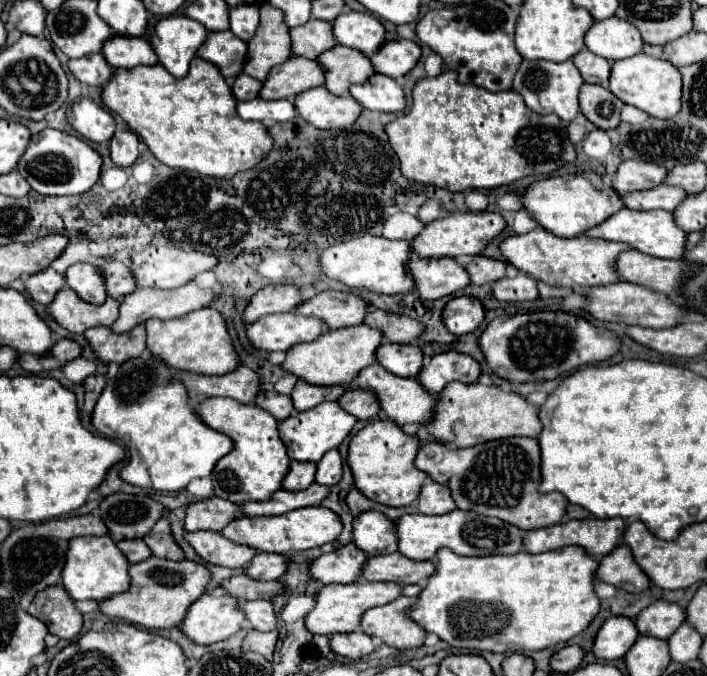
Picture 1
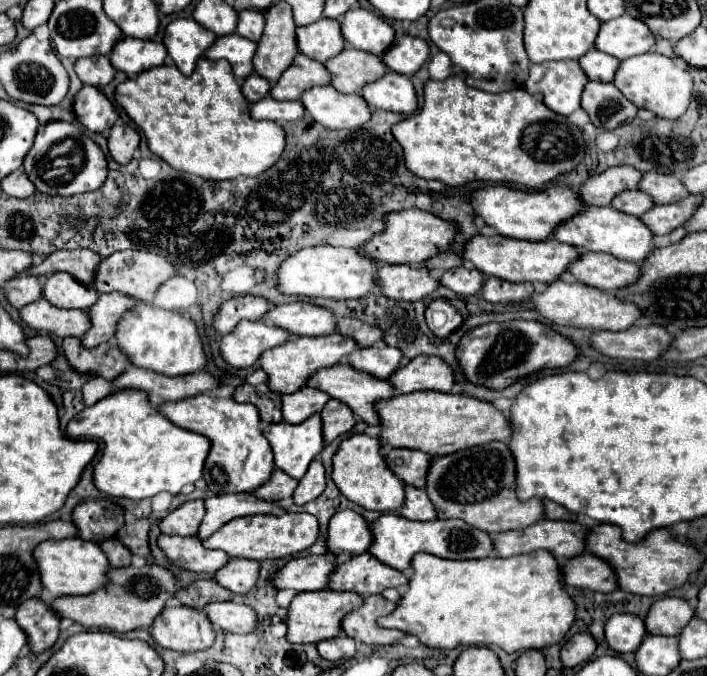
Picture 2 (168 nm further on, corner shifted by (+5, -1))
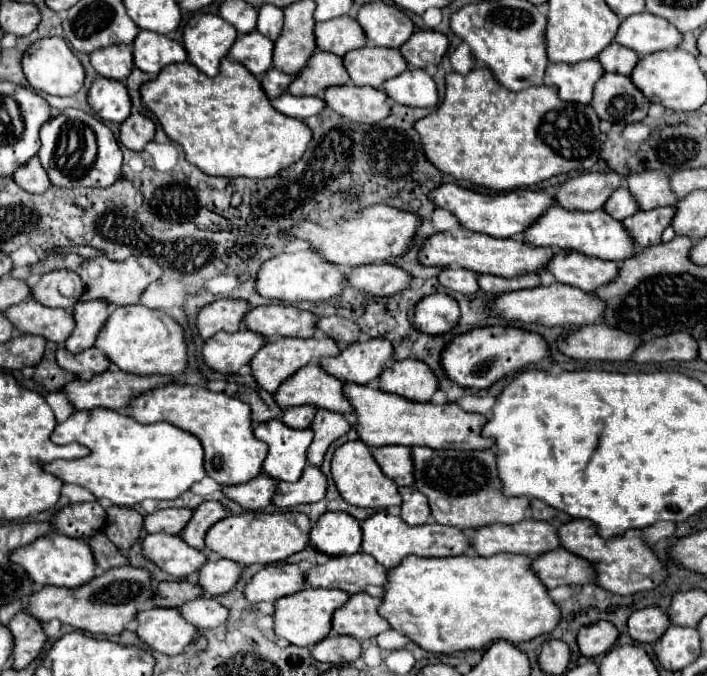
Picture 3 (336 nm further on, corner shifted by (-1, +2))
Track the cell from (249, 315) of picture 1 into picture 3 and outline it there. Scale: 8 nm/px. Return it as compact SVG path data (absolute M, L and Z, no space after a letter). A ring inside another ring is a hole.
M218 299L200 309L196 317L196 327L200 337L206 341L220 331L236 333L242 327L248 303L236 299Z

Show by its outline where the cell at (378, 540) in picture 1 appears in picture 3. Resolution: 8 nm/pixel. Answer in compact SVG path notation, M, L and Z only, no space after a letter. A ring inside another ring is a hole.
M330 511L318 517L310 529L310 545L324 555L350 555L360 551L360 523L342 511Z

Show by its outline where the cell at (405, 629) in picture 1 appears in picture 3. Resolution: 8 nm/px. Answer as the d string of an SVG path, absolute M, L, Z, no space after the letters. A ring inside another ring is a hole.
M368 593L350 595L350 599L332 615L332 633L356 639L372 639L384 633L390 625L378 615L378 605L380 599L370 597Z

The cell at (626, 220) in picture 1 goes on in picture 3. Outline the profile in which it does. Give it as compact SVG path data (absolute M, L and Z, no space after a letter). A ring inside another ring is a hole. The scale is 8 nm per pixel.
M552 205L538 217L538 221L534 221L522 233L522 241L528 245L536 245L536 247L574 249L578 253L598 257L598 259L608 259L608 261L624 261L636 253L634 241L626 233L622 223L612 219L602 209L590 211L590 213L580 213L580 211L566 211L558 205Z

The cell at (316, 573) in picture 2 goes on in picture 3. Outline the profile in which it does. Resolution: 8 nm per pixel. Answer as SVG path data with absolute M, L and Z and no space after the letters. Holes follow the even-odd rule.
M274 563L266 565L252 577L252 581L244 587L244 597L254 605L260 601L276 601L304 587L304 573L298 565Z

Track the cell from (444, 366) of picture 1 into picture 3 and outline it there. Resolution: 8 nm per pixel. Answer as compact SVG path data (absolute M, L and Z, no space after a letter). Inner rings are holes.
M418 359L394 361L380 373L380 391L400 395L404 399L426 403L438 389L434 373Z

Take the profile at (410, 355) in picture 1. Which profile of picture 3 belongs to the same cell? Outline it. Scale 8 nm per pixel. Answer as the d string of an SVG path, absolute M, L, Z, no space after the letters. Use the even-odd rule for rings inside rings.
M366 339L346 345L336 357L322 357L320 365L326 373L336 375L342 381L368 385L382 373L384 363L392 359L392 353L390 341Z

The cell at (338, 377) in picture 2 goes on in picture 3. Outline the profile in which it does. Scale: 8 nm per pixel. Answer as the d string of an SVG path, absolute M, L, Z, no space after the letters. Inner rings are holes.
M310 363L290 375L272 395L280 409L298 405L314 405L342 415L350 415L350 403L342 393L344 381L328 375L318 363Z

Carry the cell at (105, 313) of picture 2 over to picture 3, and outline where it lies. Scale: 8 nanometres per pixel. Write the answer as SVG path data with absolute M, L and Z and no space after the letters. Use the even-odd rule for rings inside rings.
M104 301L78 303L74 307L74 323L76 323L74 333L66 339L64 347L70 353L80 353L80 351L92 347L106 317L108 317L108 303L104 303Z

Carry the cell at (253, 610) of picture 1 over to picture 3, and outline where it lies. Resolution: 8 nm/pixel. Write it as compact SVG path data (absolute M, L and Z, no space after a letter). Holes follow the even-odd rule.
M198 597L194 601L188 601L186 605L180 607L180 613L186 621L190 621L199 630L208 631L226 623L228 609L222 607L216 599L212 597Z

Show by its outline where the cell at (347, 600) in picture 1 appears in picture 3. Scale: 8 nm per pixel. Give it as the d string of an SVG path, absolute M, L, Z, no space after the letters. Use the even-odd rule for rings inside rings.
M302 589L298 593L286 595L278 601L274 601L274 635L278 639L286 639L292 645L298 647L312 647L322 637L326 637L332 629L332 613L336 607L342 605L342 601L348 601L348 593L342 593L338 589Z

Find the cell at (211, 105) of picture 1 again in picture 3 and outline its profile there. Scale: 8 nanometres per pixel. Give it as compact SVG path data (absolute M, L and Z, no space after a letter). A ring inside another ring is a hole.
M224 59L220 75L206 77L194 65L174 63L140 89L142 103L158 117L166 135L180 143L186 161L206 175L220 177L274 177L302 159L312 141L310 127L278 113L266 97L262 83L238 61Z

